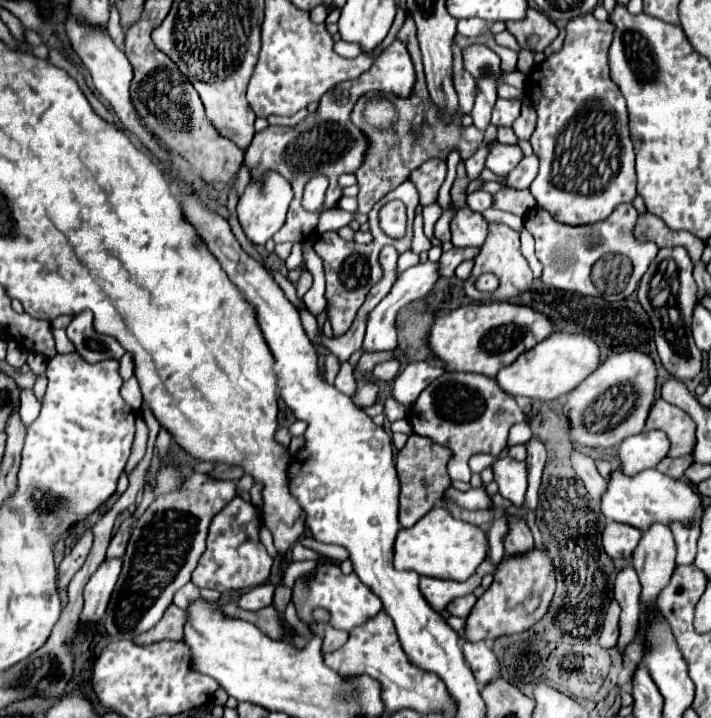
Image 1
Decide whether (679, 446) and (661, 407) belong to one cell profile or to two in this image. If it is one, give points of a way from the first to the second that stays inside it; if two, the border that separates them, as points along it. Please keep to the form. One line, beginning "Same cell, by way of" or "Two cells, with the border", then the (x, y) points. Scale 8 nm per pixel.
Same cell, by way of (667, 425)

